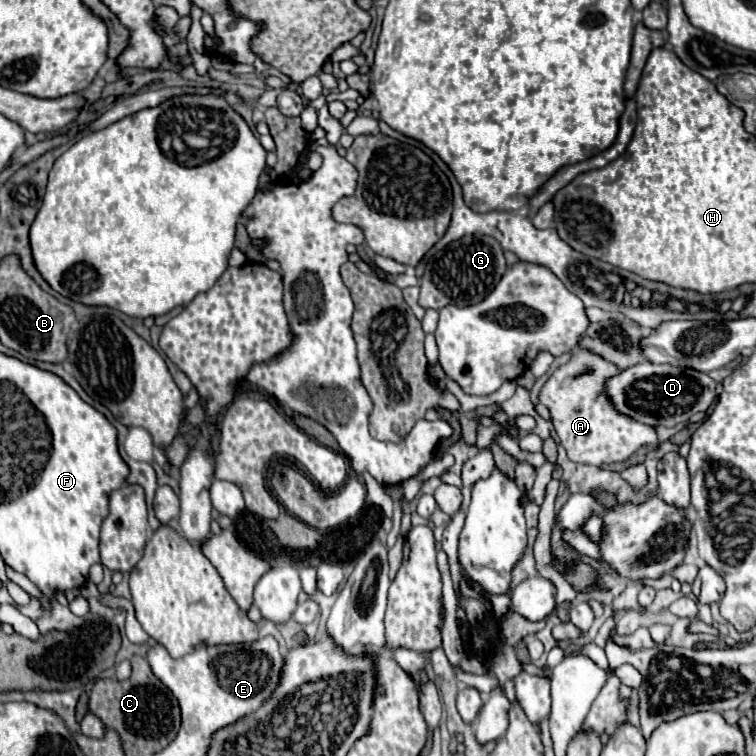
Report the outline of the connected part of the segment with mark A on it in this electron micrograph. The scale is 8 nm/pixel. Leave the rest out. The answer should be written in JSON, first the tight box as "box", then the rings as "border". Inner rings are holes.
{"box":[538,349,658,465],"border":[[[576,349],[572,351],[570,361],[554,369],[550,379],[540,389],[538,399],[548,407],[560,445],[574,463],[602,465],[626,461],[642,445],[654,445],[658,441],[656,429],[652,425],[640,425],[638,421],[616,413],[616,409],[612,409],[612,401],[604,397],[604,381],[616,373],[620,373],[620,369],[610,361],[604,361],[604,357],[598,353]]]}

